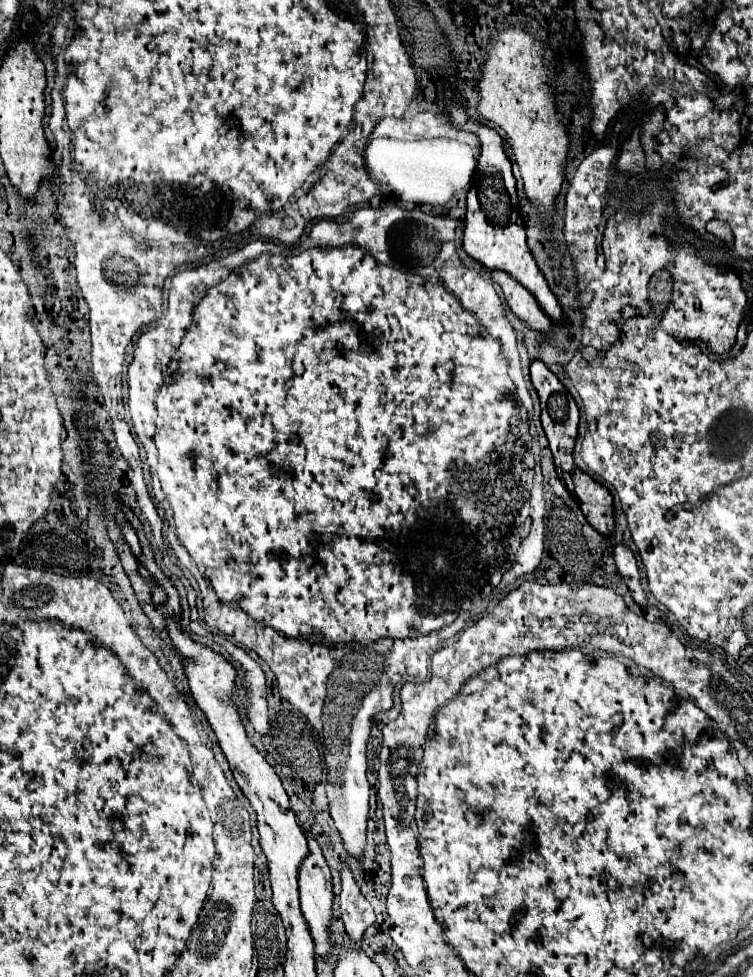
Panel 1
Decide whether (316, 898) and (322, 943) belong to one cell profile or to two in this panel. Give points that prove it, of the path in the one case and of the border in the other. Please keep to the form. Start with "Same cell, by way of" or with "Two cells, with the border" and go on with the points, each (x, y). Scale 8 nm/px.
Same cell, by way of (321, 912)

